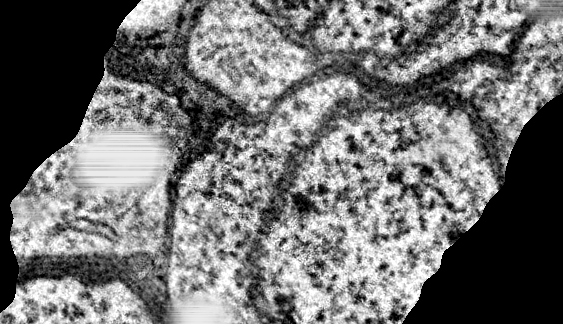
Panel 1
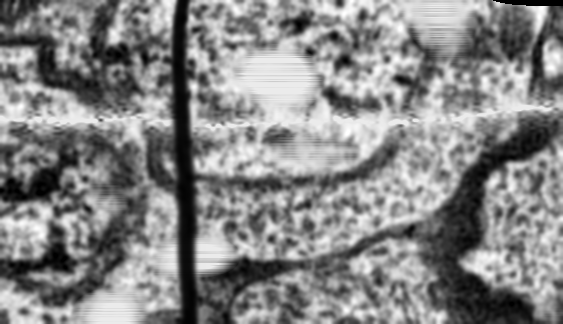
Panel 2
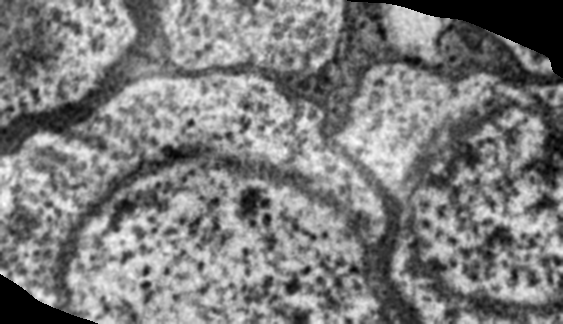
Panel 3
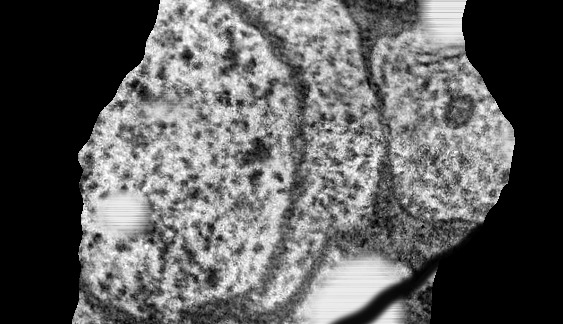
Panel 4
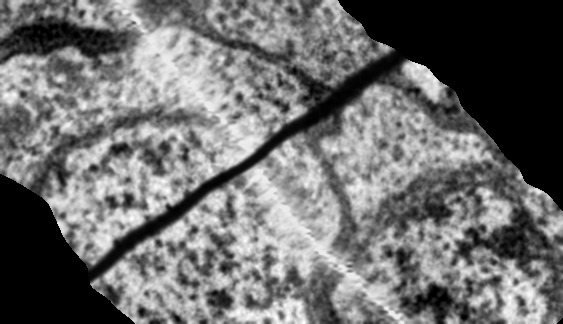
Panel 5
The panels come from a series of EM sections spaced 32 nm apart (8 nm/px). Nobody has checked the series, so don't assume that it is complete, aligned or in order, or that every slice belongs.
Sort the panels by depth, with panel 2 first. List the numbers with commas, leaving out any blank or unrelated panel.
2, 4, 5, 3, 1

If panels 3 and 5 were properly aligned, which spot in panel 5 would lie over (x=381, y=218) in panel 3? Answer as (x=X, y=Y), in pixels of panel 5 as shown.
(x=328, y=234)

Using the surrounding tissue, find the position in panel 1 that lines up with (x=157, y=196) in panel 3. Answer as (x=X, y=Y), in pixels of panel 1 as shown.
(x=284, y=294)

